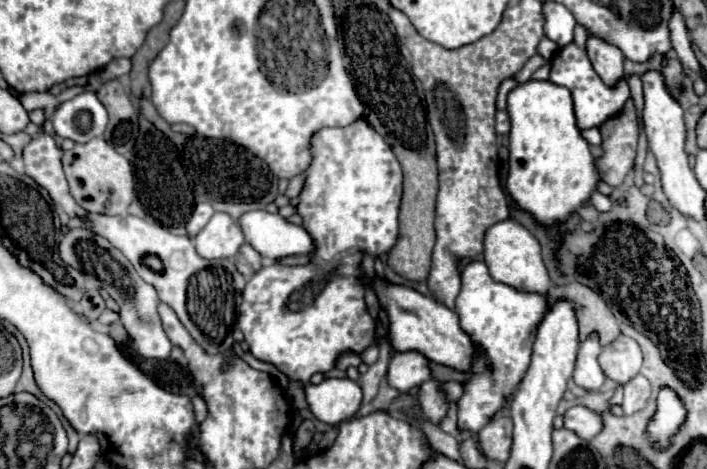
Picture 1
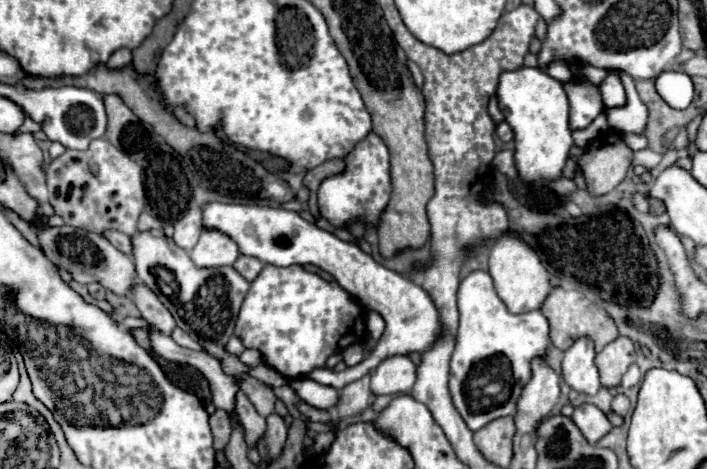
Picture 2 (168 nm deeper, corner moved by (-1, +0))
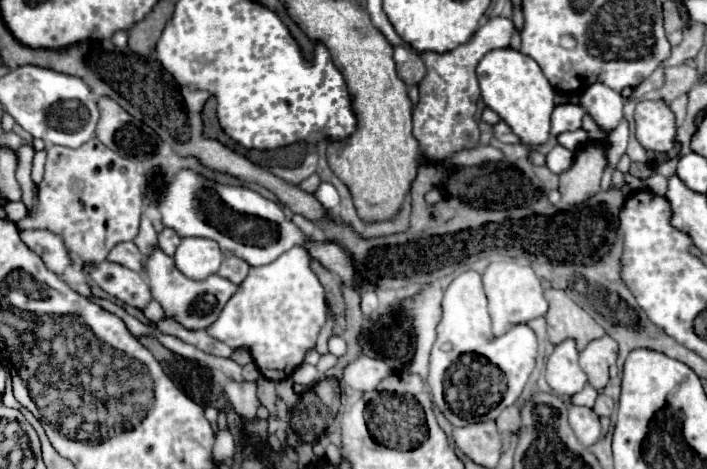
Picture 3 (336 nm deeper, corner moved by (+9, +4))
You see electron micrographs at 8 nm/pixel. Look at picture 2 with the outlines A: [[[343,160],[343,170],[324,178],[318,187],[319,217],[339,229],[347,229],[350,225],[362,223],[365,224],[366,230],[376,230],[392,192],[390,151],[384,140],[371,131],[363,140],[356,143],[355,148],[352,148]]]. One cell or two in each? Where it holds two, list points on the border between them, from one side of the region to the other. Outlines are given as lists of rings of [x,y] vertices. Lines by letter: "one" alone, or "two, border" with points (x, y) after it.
A: one

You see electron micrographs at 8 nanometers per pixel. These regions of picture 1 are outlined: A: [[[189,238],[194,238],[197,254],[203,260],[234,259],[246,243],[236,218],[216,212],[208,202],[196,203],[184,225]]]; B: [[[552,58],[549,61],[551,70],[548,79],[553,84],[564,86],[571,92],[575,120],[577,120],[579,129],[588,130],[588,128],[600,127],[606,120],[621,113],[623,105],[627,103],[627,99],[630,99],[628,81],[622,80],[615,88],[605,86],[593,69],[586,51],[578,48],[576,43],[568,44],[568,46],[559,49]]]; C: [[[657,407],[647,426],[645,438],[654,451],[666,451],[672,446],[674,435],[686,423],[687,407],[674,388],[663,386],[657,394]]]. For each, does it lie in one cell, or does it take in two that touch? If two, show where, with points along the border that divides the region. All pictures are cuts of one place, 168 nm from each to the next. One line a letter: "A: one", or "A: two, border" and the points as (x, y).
A: two, border (214, 212), (204, 226), (194, 239)
B: one
C: one

